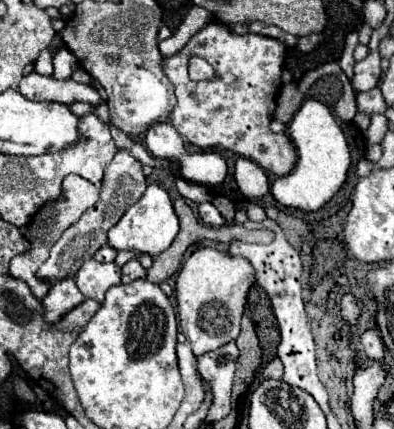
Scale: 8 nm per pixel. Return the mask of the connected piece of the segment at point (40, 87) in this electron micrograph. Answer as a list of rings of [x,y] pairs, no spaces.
[[[37,72],[27,74],[19,82],[19,92],[29,100],[49,100],[49,102],[61,102],[61,104],[75,104],[75,102],[87,102],[87,104],[99,104],[101,96],[99,92],[89,86],[75,82],[71,78],[57,80],[53,76],[41,76]]]

